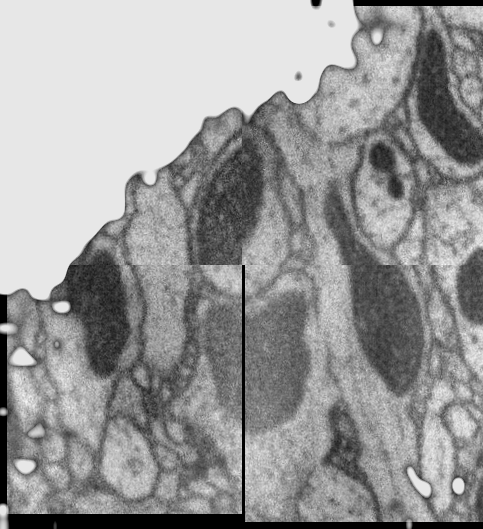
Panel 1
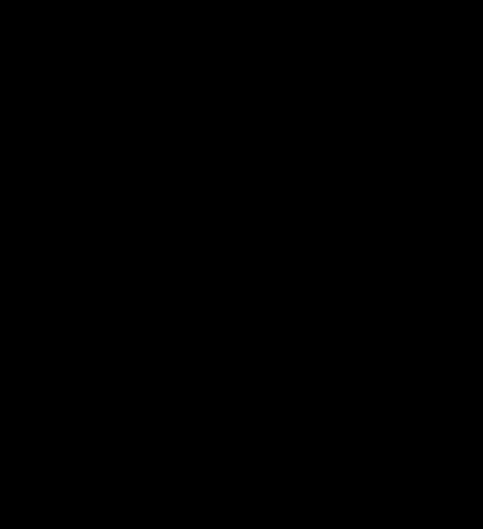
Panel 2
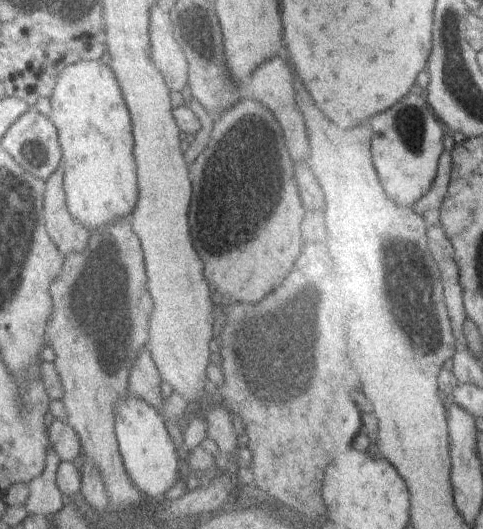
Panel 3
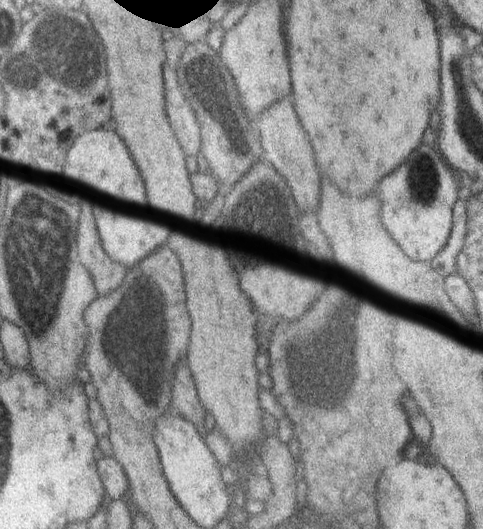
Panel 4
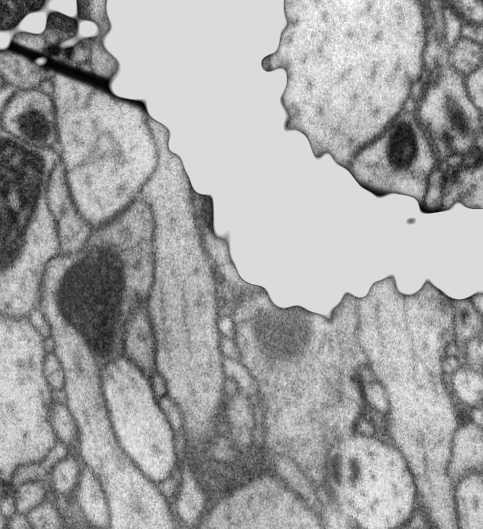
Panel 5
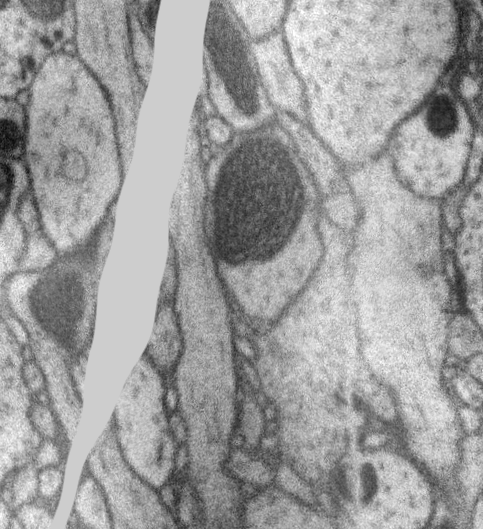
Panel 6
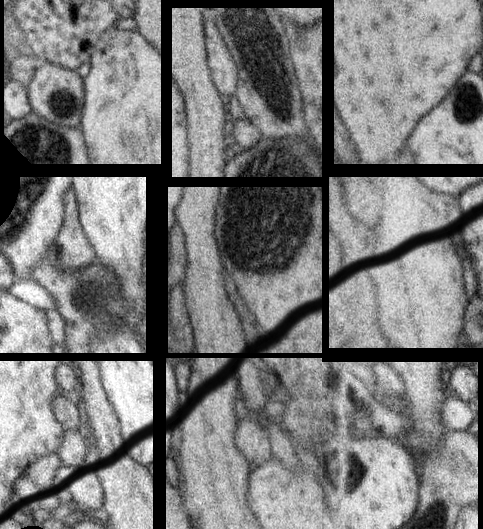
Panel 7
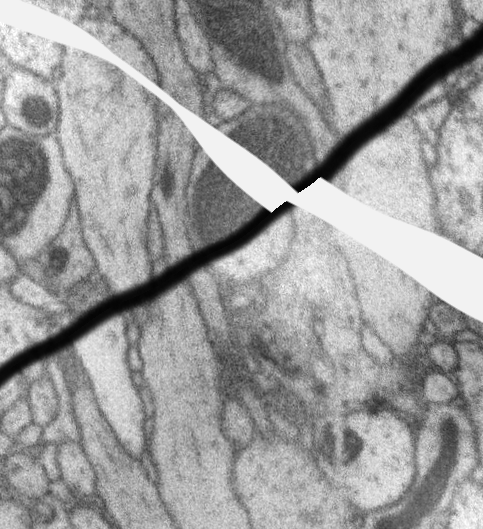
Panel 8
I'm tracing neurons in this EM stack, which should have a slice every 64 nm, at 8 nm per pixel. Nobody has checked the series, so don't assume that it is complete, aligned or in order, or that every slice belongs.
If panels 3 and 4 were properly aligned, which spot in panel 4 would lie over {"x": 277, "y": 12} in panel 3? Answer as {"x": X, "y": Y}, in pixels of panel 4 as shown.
{"x": 286, "y": 61}

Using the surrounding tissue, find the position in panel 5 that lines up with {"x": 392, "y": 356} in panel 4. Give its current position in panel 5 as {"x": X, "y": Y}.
{"x": 354, "y": 327}

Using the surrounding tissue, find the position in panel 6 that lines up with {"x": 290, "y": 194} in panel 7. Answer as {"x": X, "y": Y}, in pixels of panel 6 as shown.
{"x": 276, "y": 192}

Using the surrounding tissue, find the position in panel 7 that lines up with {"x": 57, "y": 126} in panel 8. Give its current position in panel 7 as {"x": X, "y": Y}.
{"x": 80, "y": 116}

